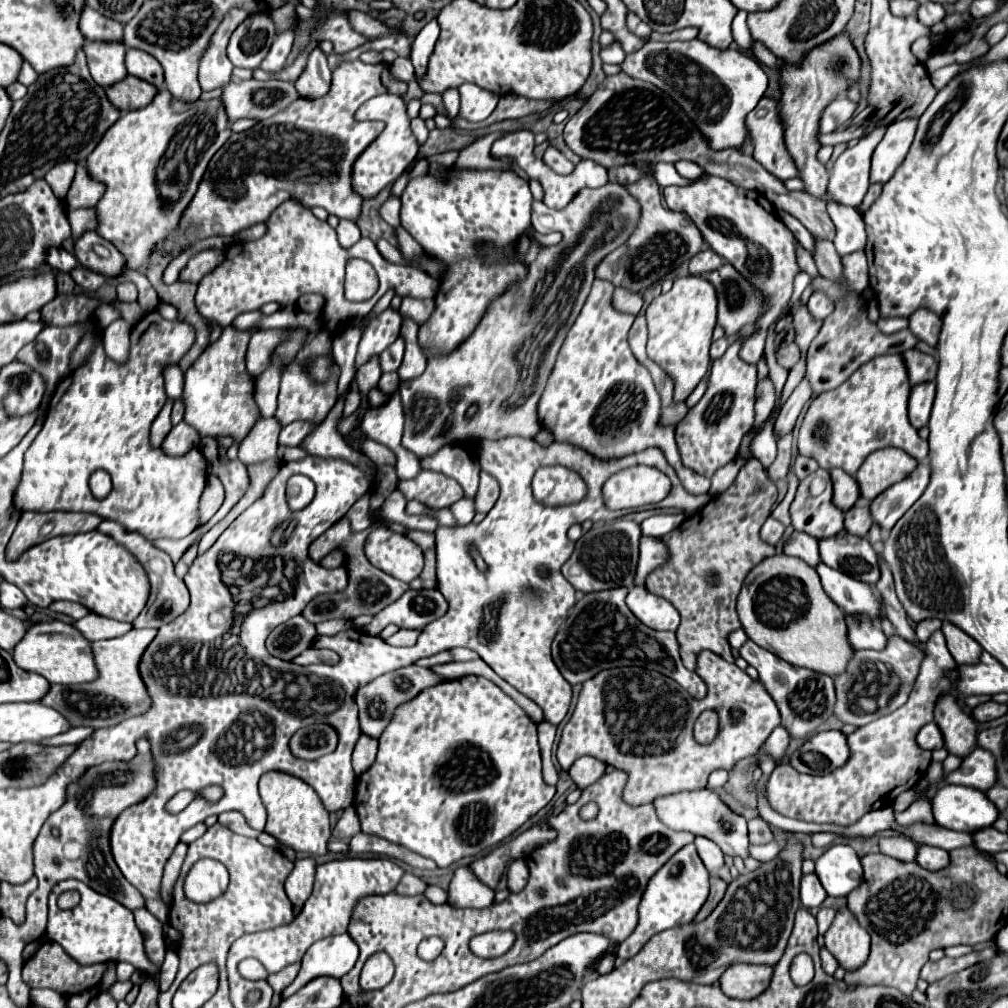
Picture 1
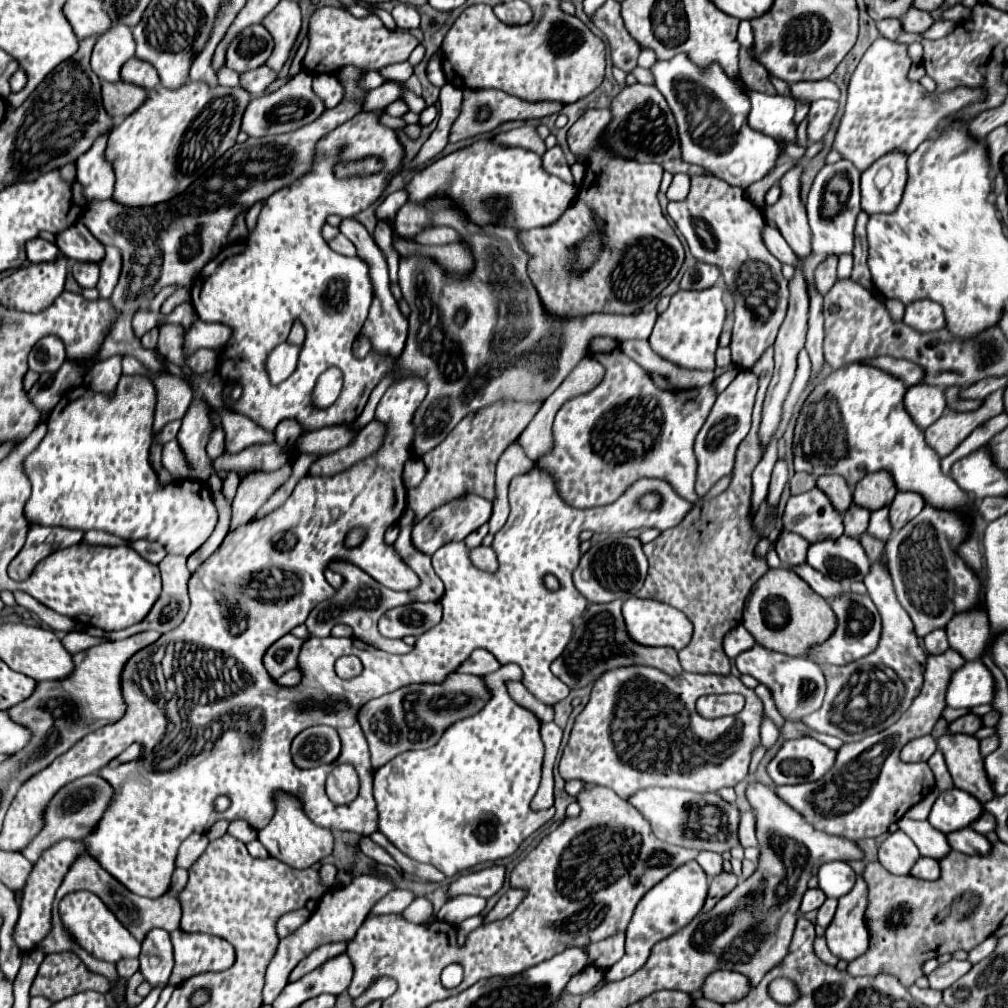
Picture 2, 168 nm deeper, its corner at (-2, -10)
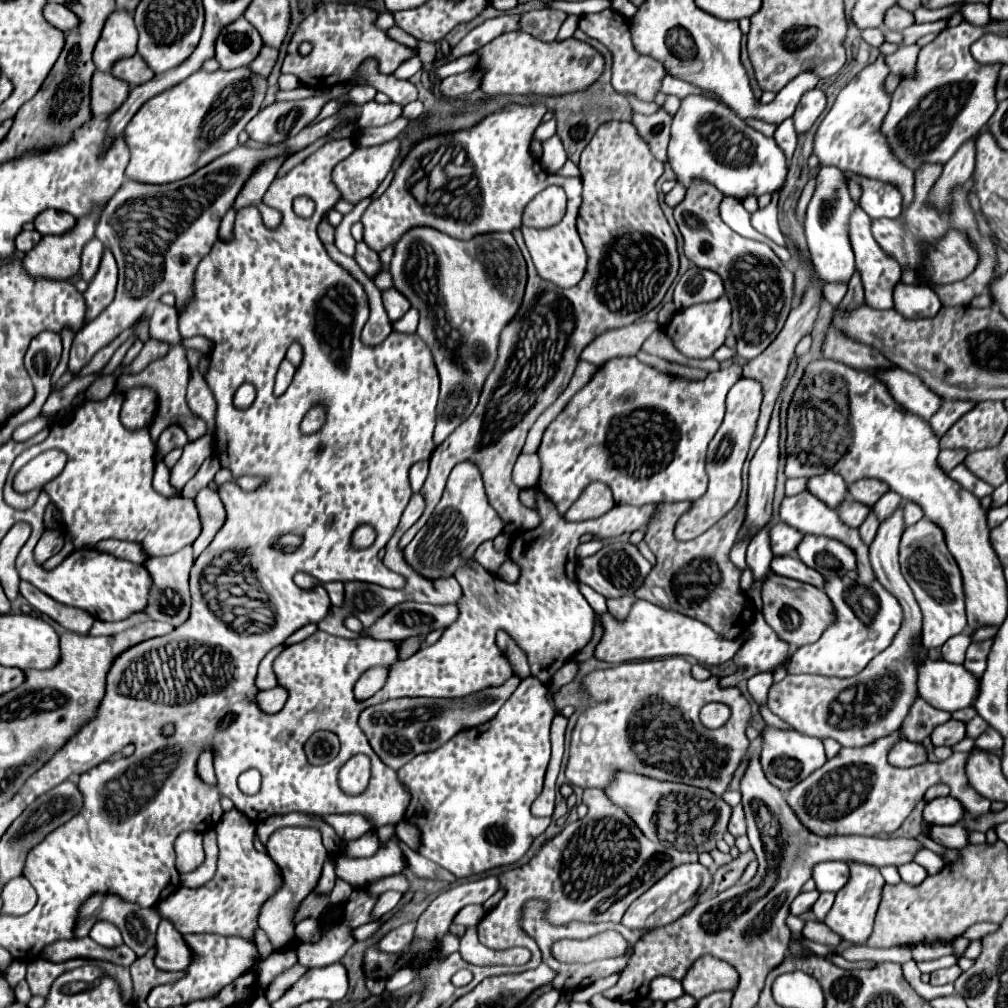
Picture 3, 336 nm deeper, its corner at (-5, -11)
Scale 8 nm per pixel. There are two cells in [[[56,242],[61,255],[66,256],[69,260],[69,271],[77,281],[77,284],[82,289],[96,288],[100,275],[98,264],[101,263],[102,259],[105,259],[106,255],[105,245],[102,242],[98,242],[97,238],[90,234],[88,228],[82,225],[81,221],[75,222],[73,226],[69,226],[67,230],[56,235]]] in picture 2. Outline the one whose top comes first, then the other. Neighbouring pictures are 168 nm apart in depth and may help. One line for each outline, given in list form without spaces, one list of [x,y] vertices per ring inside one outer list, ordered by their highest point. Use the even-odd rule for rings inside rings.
[[[81,221],[56,235],[56,246],[69,261],[99,264],[105,259],[105,245],[98,242]]]
[[[69,261],[69,271],[77,284],[83,289],[96,288],[100,269],[99,265],[86,262]]]

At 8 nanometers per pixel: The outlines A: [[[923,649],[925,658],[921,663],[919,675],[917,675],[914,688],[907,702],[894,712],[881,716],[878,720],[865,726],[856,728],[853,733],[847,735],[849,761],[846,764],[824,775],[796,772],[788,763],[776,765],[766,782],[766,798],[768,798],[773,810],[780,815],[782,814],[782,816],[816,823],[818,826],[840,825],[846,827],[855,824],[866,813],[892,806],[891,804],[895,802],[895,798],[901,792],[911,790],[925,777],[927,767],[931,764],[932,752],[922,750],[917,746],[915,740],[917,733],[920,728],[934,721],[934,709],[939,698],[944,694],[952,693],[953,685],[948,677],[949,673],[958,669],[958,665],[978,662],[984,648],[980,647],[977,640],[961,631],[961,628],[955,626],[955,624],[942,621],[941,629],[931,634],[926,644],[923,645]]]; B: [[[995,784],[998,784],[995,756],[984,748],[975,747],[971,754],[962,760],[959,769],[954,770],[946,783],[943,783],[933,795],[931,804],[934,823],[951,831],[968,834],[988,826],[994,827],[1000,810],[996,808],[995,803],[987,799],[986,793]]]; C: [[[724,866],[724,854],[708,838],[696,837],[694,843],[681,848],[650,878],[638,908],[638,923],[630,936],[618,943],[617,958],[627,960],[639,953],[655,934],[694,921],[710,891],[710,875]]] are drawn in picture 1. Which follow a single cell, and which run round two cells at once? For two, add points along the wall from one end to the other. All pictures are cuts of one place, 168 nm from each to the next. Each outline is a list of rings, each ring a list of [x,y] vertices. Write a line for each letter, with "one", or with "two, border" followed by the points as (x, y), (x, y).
A: two, border (941, 629), (946, 647), (957, 665)
B: two, border (946, 783), (971, 785), (985, 793)
C: two, border (694, 843), (696, 852), (709, 875)

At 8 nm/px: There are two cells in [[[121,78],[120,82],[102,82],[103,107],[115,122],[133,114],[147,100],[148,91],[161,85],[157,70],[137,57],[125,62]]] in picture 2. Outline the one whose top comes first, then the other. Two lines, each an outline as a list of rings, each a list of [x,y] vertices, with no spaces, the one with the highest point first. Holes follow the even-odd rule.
[[[134,57],[125,62],[121,69],[122,81],[141,86],[146,91],[153,91],[161,85],[159,74],[149,62]]]
[[[102,82],[103,107],[115,122],[133,114],[147,100],[147,93],[141,86],[120,82]]]

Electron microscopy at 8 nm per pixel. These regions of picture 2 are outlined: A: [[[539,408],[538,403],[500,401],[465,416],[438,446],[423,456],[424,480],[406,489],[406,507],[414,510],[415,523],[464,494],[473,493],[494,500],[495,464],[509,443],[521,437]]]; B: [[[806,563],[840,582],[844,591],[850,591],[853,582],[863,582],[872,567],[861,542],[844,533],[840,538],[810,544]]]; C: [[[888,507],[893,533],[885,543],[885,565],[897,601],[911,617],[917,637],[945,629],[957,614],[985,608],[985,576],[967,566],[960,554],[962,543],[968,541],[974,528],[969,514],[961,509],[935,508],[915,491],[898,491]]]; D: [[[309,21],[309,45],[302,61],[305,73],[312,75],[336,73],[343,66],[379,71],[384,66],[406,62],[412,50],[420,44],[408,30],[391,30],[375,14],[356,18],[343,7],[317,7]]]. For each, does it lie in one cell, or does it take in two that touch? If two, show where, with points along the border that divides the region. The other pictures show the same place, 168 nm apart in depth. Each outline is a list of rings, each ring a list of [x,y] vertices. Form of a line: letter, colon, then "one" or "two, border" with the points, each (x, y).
A: one
B: one
C: two, border (926, 504), (903, 527), (893, 532)
D: one

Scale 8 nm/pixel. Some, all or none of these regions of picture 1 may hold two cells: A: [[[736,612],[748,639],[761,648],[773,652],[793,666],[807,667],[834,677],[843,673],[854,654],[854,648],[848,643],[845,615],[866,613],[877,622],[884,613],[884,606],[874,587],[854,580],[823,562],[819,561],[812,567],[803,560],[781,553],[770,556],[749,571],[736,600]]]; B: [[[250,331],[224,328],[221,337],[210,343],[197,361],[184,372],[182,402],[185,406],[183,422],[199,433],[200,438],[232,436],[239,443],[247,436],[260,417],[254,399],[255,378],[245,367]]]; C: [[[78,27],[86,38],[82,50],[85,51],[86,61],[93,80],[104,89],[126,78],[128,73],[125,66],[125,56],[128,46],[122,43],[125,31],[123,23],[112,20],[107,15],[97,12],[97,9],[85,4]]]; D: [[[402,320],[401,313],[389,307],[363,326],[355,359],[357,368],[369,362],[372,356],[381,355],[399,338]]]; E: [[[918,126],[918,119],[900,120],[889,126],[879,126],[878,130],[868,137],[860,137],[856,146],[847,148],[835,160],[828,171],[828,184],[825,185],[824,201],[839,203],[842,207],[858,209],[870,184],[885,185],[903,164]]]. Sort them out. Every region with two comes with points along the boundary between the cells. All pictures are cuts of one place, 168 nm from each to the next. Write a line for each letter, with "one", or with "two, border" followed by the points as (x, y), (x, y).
A: two, border (814, 567), (822, 589), (844, 615)
B: one
C: two, border (86, 41), (104, 41), (121, 41)
D: one
E: two, border (889, 126), (872, 151), (868, 178), (870, 183)

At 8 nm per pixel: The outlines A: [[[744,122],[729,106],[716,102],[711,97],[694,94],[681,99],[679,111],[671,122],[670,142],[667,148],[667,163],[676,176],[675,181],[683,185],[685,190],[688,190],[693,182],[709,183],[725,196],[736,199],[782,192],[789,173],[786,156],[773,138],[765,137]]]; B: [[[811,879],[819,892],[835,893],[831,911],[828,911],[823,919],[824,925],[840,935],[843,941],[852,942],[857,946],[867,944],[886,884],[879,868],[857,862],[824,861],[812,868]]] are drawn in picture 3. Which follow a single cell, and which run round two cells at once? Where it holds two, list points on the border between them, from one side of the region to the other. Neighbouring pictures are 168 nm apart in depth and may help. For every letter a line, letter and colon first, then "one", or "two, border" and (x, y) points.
A: one
B: two, border (847, 862), (849, 873), (847, 881), (835, 893)

